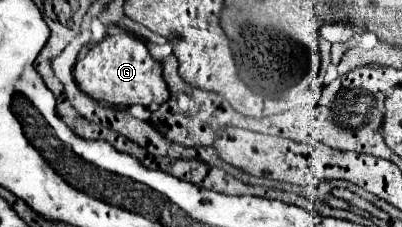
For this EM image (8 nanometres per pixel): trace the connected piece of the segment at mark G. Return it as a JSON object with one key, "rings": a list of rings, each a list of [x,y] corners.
{"rings":[[[127,33],[111,35],[101,43],[93,45],[89,53],[77,61],[73,69],[73,77],[77,87],[87,97],[91,97],[93,101],[103,101],[107,105],[149,107],[151,103],[161,105],[171,97],[167,83],[163,79],[161,63],[149,55],[149,49],[141,39],[135,39]]]}

